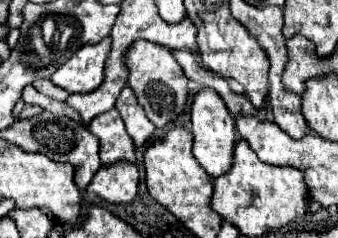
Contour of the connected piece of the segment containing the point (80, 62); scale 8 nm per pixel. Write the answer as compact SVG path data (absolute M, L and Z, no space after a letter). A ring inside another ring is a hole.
M111 37L101 39L95 45L81 47L67 63L63 63L51 81L69 93L91 93L105 77L105 61L111 51Z

